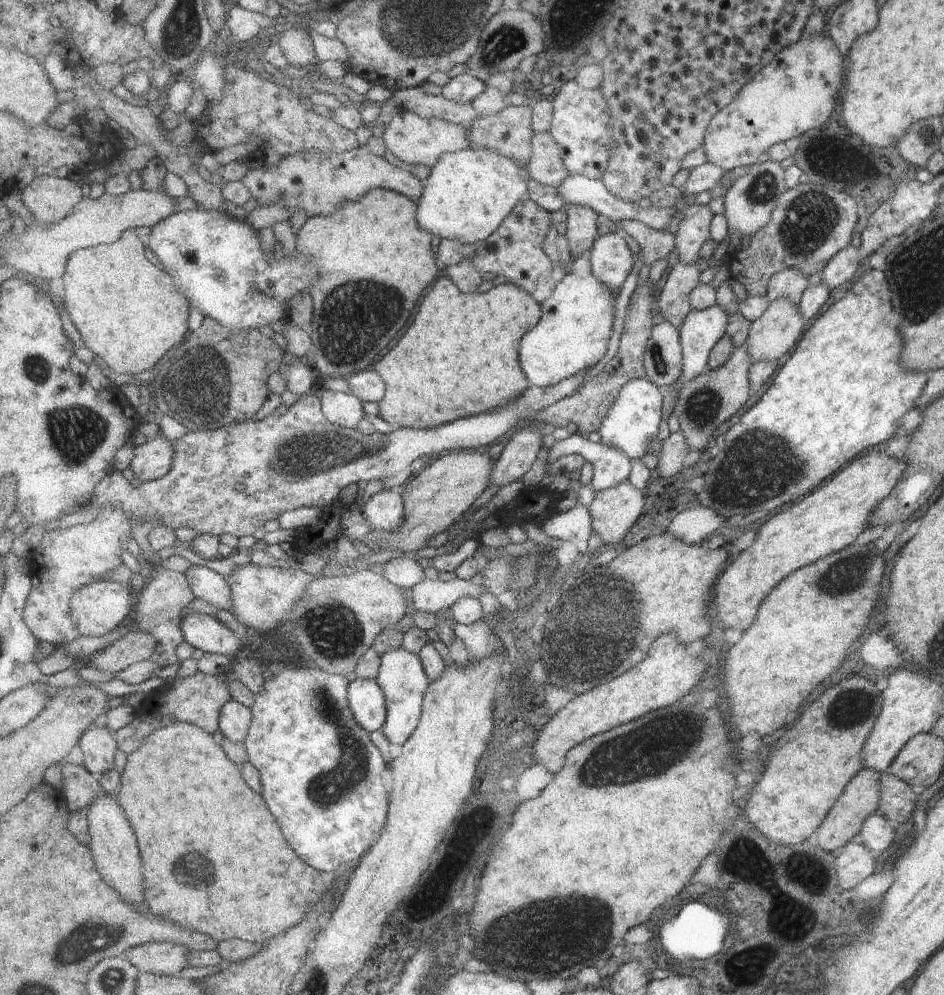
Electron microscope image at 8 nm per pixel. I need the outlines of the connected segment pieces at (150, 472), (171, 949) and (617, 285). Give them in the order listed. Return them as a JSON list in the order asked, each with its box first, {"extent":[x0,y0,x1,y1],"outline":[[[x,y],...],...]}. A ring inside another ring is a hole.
[{"extent":[128,435,175,483],"outline":[[[164,435],[157,436],[134,448],[134,456],[128,468],[133,472],[134,478],[144,483],[168,474],[174,456],[175,450],[169,439]]]},{"extent":[126,942,191,977],"outline":[[[167,942],[148,943],[131,948],[126,959],[141,973],[176,977],[181,970],[191,966],[191,951],[183,945]]]},{"extent":[589,232,635,292],"outline":[[[618,232],[597,237],[589,259],[592,274],[613,292],[621,290],[635,264],[631,248]]]}]

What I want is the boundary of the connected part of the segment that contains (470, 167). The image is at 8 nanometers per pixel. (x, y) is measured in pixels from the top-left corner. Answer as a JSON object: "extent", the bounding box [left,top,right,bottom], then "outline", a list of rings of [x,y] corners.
{"extent":[417,148,532,244],"outline":[[[489,148],[467,149],[441,156],[424,180],[424,195],[417,202],[420,227],[442,240],[475,244],[499,230],[519,203],[529,198],[532,174],[527,166]]]}

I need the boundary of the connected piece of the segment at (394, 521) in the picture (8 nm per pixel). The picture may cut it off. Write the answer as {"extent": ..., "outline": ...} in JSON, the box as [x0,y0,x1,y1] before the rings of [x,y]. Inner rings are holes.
{"extent":[360,489,404,533],"outline":[[[383,489],[365,500],[365,504],[360,507],[360,513],[363,513],[371,529],[393,533],[404,524],[404,500],[397,491]]]}

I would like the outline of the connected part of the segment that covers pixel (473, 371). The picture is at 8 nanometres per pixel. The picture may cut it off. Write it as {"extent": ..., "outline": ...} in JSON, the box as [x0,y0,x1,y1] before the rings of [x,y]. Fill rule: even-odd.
{"extent":[375,276,542,429],"outline":[[[439,276],[437,284],[435,284],[435,286],[431,288],[431,292],[423,298],[423,302],[421,302],[421,306],[419,306],[419,312],[417,312],[417,318],[415,318],[415,322],[411,324],[409,332],[401,338],[401,342],[397,344],[397,348],[393,348],[393,352],[389,352],[389,356],[381,358],[381,360],[377,362],[377,366],[375,366],[377,372],[383,376],[383,380],[385,380],[387,386],[389,386],[385,398],[378,403],[379,416],[397,428],[434,429],[439,428],[439,426],[451,424],[455,422],[455,420],[489,414],[489,412],[495,412],[497,408],[505,408],[507,404],[513,404],[515,400],[519,400],[521,396],[533,386],[521,366],[520,348],[521,340],[524,339],[525,334],[531,332],[531,329],[535,328],[537,324],[541,322],[541,315],[542,304],[539,304],[539,302],[533,298],[532,294],[521,290],[517,285],[506,282],[494,286],[484,293],[467,294],[461,292],[461,289],[457,288],[455,282],[449,277]]]}

